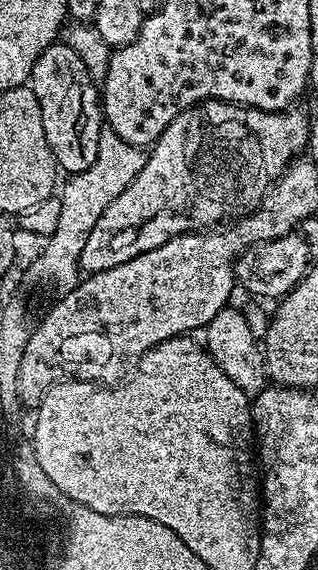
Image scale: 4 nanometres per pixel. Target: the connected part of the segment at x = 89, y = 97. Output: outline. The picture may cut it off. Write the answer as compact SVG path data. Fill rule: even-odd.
M54 43L35 59L31 87L39 99L43 115L43 131L58 166L66 174L87 171L95 163L99 151L99 135L103 128L103 110L98 82L83 67L83 59L63 43Z

